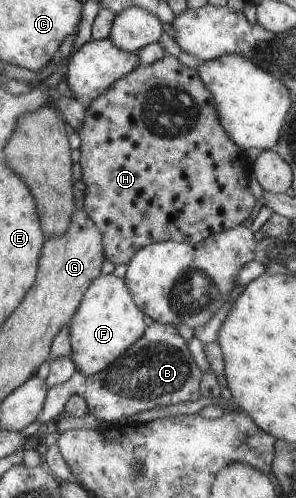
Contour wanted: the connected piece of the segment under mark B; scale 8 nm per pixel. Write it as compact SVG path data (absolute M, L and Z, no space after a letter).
M152 323L143 335L136 339L110 366L95 375L84 375L76 371L62 384L47 390L42 411L35 422L27 424L19 434L24 438L34 435L42 423L55 422L63 412L63 406L72 395L81 396L87 404L88 412L98 421L116 423L121 416L154 408L168 406L186 400L196 400L200 396L200 370L194 364L186 342L172 325Z

